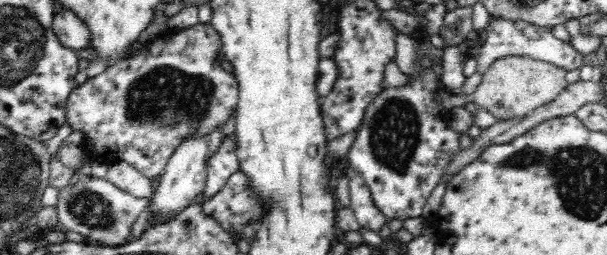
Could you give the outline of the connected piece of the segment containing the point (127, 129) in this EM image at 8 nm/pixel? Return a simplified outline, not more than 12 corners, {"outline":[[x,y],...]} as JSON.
{"outline":[[210,22],[74,88],[90,158],[153,180],[225,126],[238,84]]}

